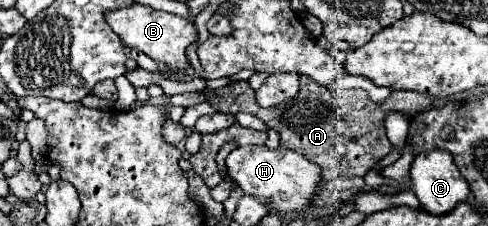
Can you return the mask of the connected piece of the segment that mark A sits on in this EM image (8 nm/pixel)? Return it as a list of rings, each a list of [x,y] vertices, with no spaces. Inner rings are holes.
[[[306,75],[294,99],[268,109],[256,103],[254,89],[250,87],[248,81],[230,83],[216,91],[204,93],[220,113],[244,111],[256,115],[268,129],[280,133],[280,147],[292,149],[322,167],[323,184],[318,194],[314,196],[314,207],[348,203],[354,195],[362,191],[364,173],[370,171],[392,149],[384,127],[384,119],[388,113],[398,111],[404,115],[416,115],[428,111],[430,105],[436,103],[434,97],[422,97],[420,93],[414,91],[392,91],[386,101],[374,103],[362,89],[346,89],[334,93],[332,89],[318,85],[312,77]]]

